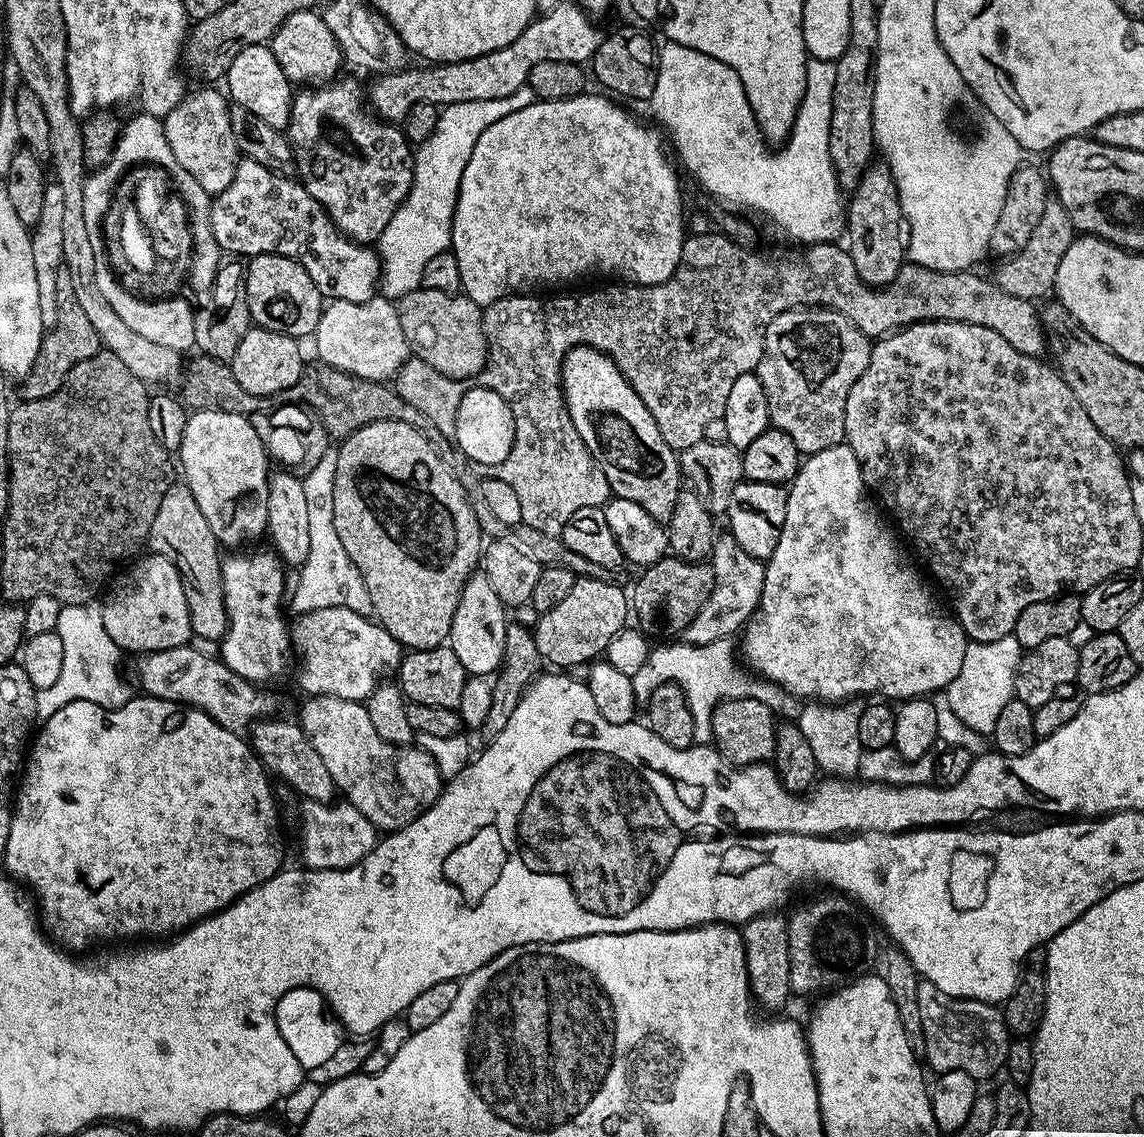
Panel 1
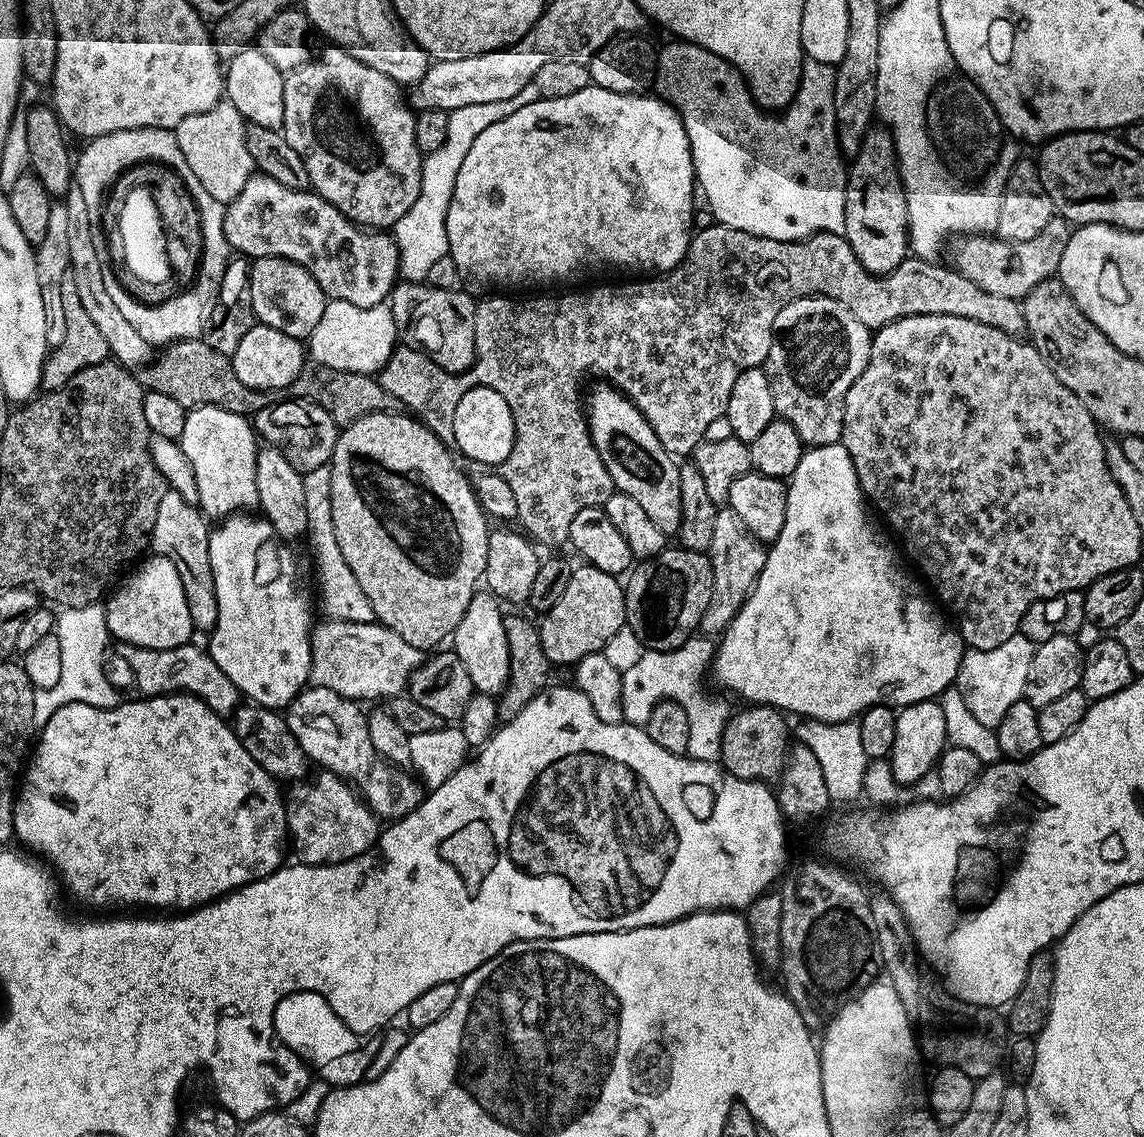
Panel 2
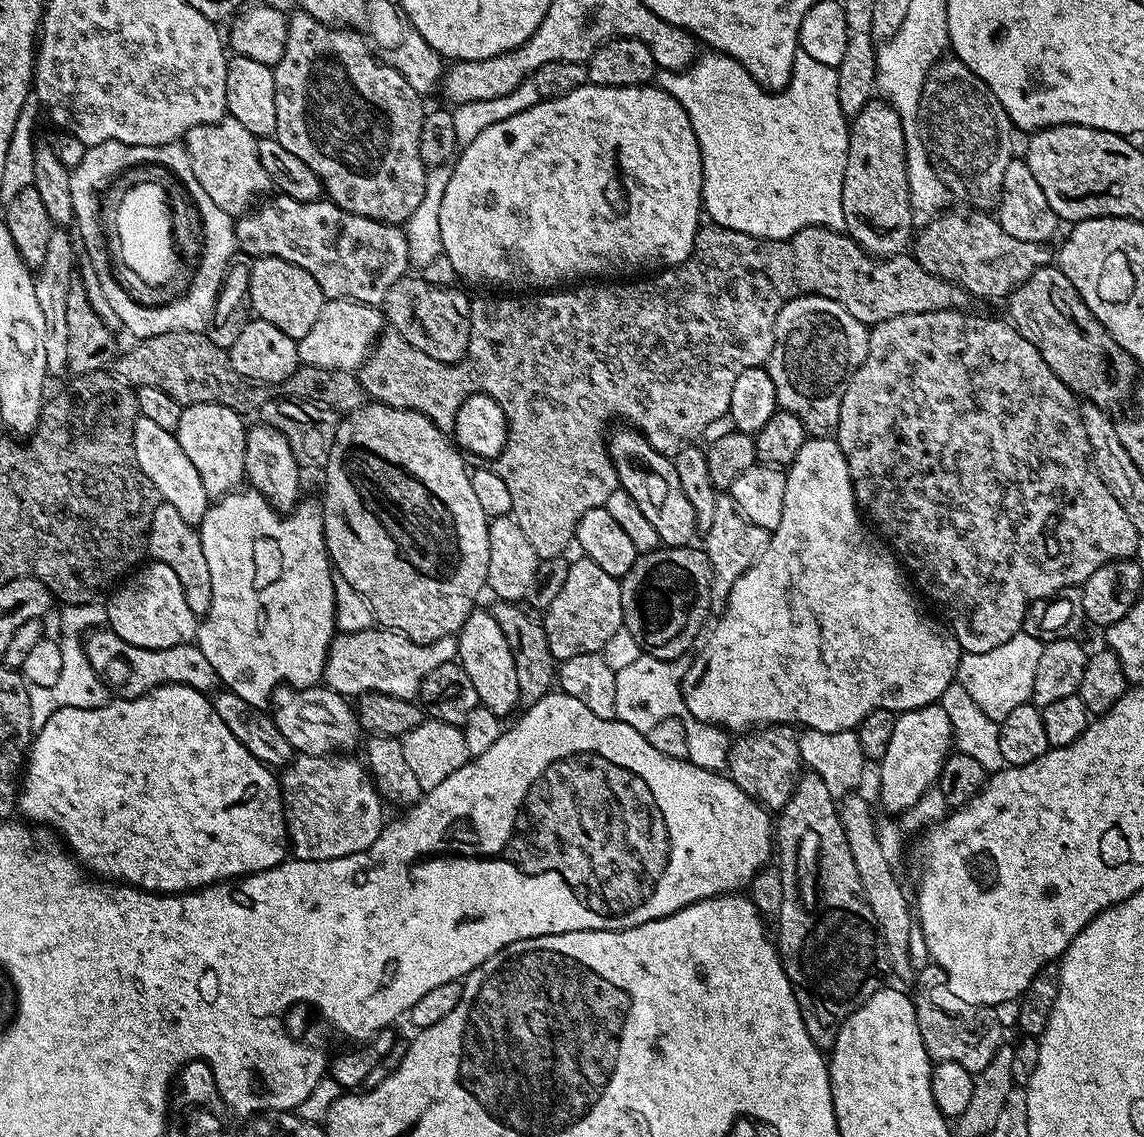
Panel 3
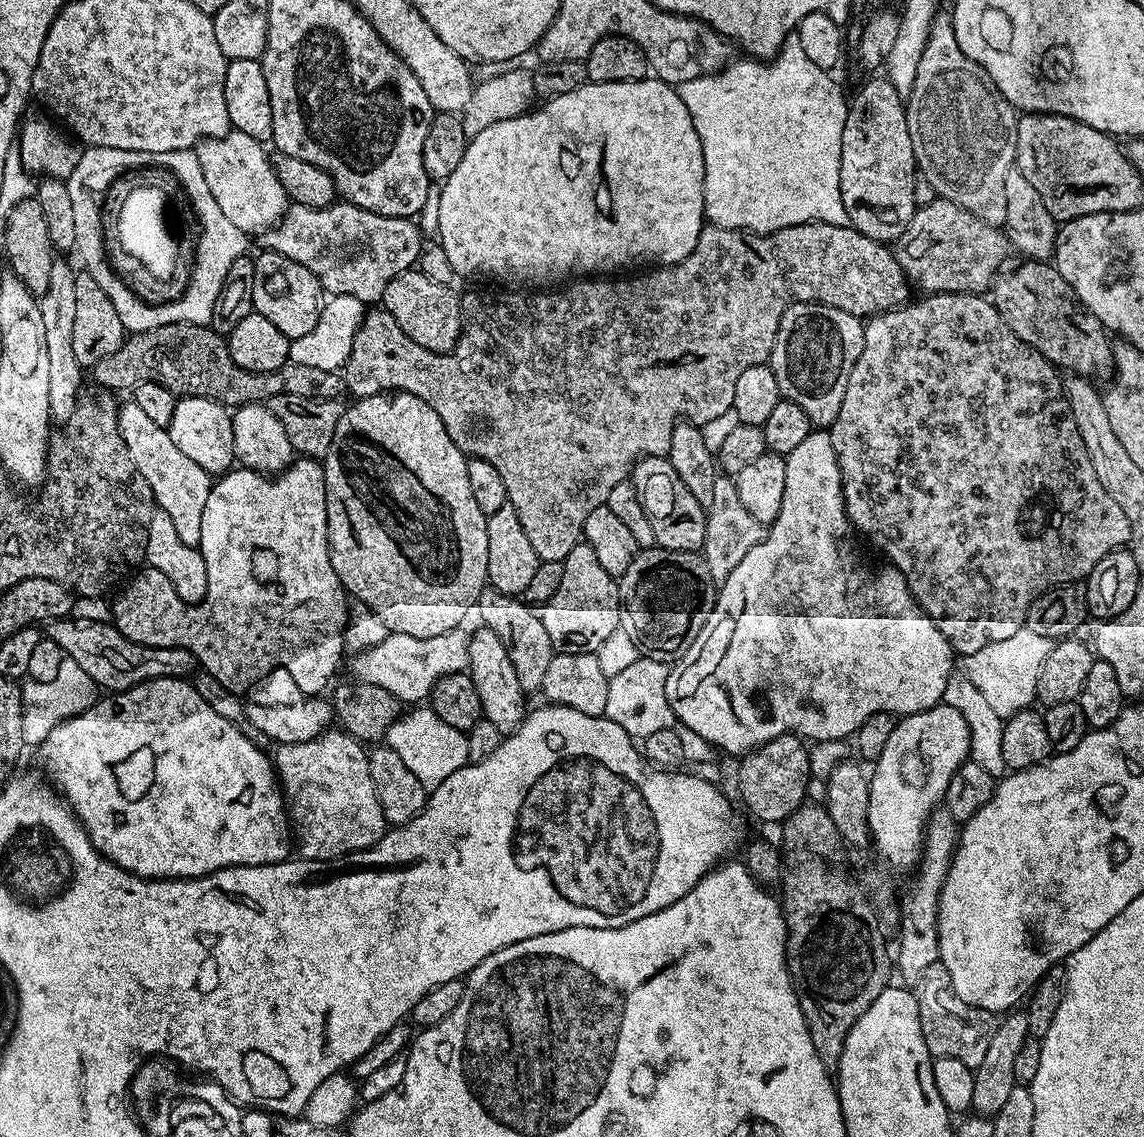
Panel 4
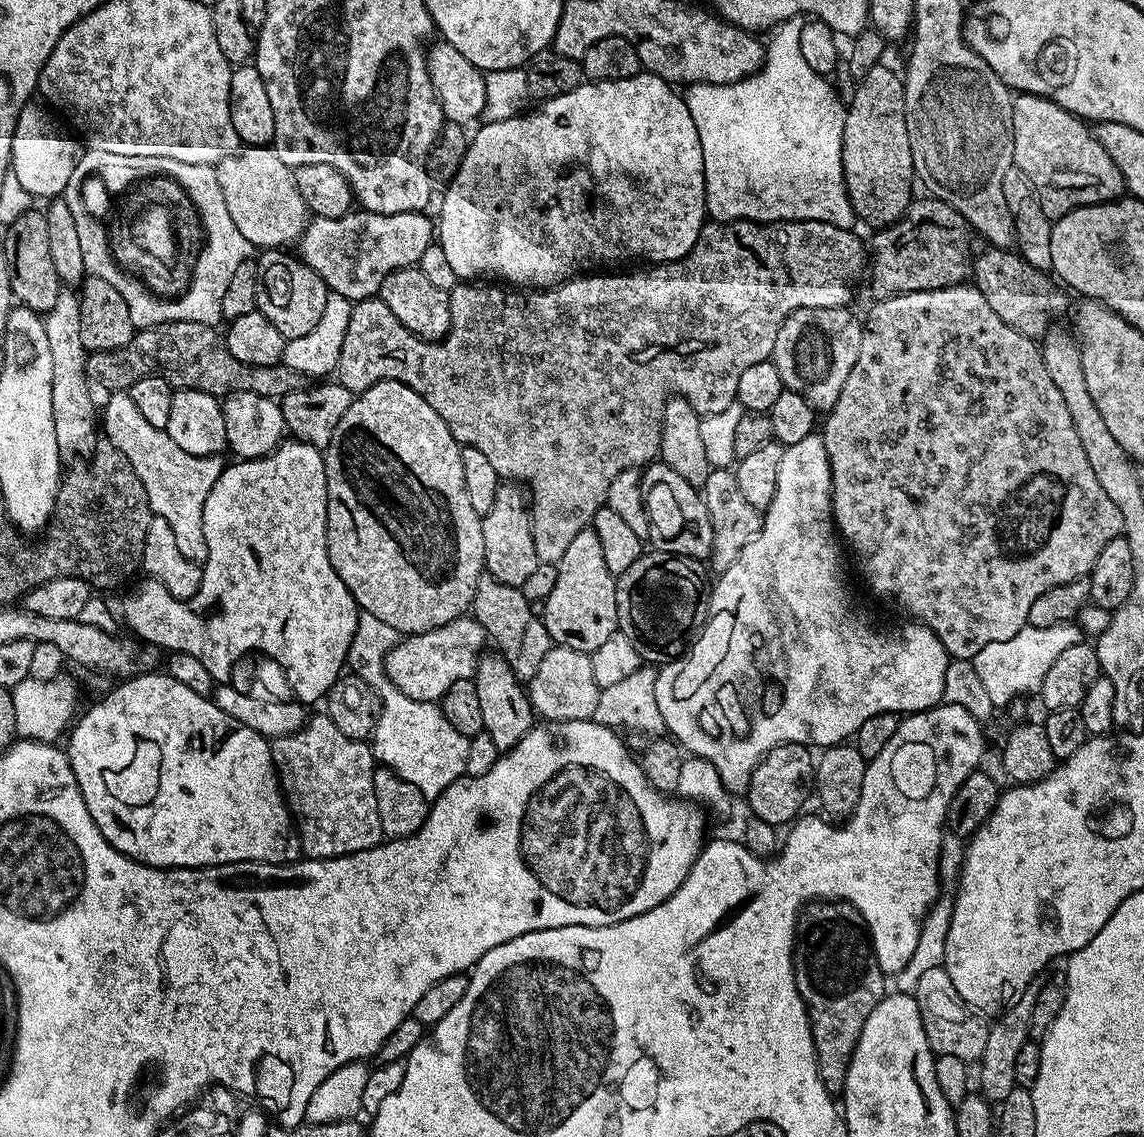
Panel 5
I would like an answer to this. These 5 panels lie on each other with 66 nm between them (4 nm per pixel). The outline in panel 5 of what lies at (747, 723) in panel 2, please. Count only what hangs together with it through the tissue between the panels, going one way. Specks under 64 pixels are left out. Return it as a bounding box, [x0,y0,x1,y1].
[748,744,816,826]

